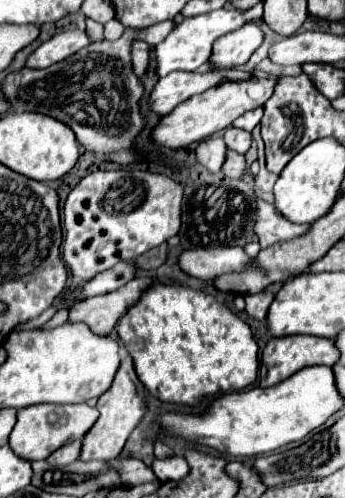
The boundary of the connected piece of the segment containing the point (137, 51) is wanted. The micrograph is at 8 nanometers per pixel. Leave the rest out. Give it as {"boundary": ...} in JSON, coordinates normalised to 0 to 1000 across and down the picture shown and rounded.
{"boundary":[[[388,80],[377,104],[383,104],[383,137],[388,137],[388,145],[400,153],[412,153],[423,145],[423,137],[429,137],[429,116],[435,116],[429,88],[412,84],[412,80]]]}

